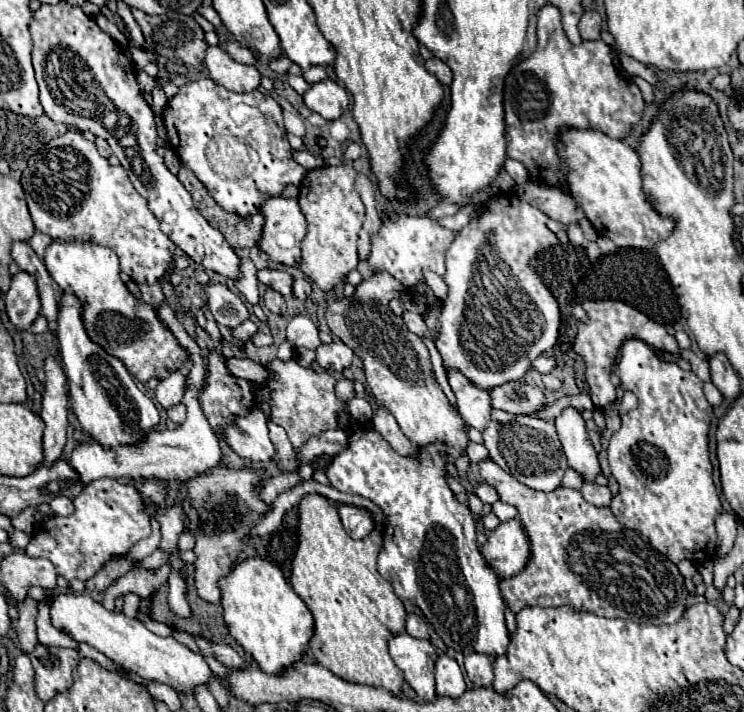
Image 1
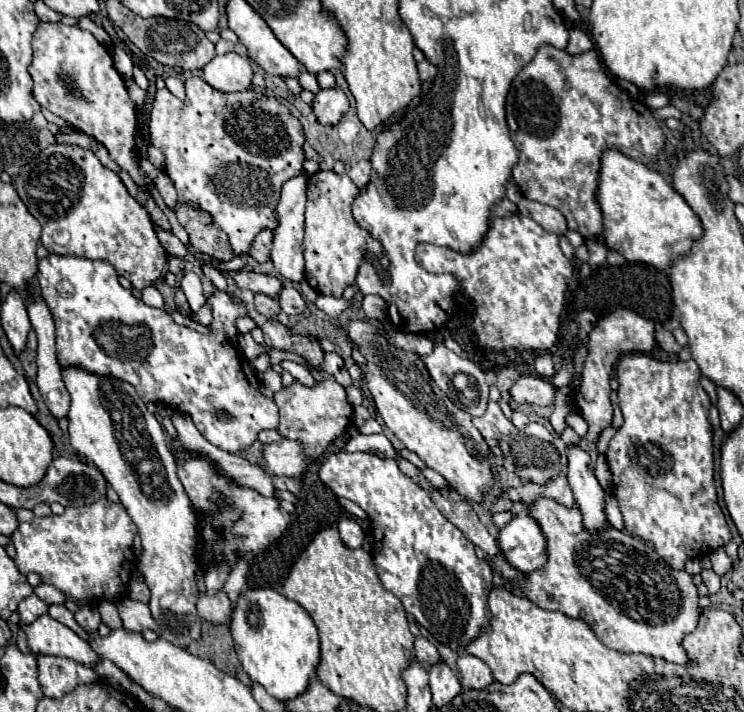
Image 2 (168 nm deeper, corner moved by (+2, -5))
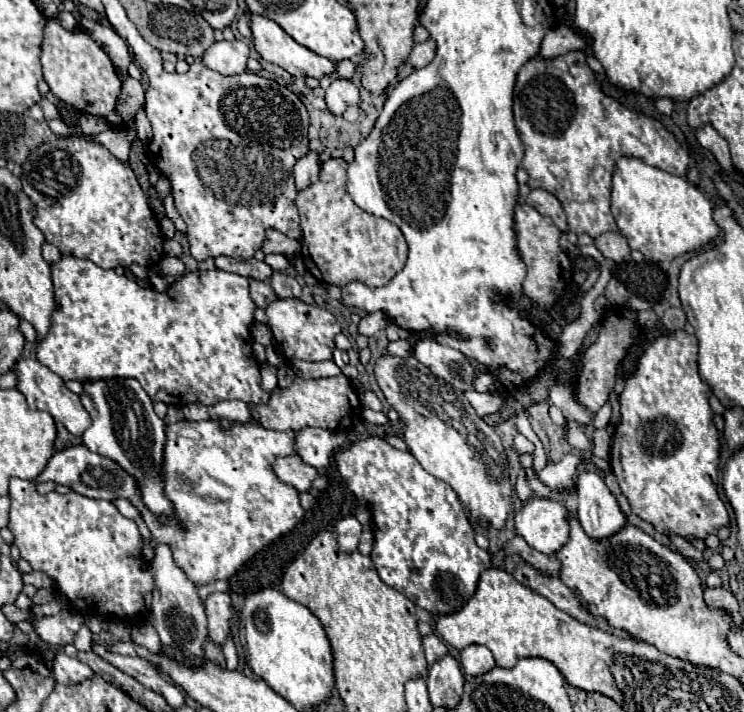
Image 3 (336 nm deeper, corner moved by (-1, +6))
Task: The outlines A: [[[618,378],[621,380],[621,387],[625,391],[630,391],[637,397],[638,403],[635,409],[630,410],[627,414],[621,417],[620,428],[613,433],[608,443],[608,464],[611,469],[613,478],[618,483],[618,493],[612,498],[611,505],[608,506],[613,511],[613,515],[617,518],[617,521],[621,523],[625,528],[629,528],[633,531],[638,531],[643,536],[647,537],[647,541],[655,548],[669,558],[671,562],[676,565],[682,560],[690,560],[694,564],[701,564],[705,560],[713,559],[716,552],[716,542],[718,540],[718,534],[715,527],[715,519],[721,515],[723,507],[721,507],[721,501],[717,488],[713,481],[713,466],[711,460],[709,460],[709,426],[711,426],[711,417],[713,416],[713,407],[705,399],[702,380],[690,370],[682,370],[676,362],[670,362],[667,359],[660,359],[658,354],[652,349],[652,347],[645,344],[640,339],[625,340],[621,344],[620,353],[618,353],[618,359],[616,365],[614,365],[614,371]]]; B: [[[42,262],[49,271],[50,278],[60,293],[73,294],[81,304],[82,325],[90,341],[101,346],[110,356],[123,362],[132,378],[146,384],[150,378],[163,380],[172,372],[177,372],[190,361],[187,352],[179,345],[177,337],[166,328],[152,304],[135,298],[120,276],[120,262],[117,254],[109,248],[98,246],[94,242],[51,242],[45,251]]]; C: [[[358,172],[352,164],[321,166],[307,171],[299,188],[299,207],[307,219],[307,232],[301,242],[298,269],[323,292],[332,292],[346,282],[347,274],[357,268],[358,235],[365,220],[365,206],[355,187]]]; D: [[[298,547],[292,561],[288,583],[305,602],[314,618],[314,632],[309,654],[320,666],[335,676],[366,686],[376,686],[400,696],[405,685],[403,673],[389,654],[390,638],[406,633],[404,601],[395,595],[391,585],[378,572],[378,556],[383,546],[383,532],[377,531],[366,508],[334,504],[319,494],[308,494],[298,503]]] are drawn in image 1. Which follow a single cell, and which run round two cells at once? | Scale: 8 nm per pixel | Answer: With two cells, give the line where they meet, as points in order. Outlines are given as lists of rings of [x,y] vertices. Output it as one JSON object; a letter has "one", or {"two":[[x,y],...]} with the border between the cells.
{"A":"one","B":"one","C":"one","D":{"two":[[337,504],[336,509],[342,527],[352,537],[368,536],[374,527]]}}

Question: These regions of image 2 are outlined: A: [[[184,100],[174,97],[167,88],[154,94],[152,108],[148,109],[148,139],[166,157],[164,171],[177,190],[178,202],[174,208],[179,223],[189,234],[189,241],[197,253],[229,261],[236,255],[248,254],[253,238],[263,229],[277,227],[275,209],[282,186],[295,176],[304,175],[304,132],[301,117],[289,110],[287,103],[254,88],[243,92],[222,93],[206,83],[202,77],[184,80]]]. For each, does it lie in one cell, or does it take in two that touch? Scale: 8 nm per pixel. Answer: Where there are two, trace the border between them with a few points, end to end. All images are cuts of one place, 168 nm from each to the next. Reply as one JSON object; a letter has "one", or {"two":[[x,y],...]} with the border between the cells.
{"A":{"two":[[178,202],[187,201],[204,209],[227,236],[232,252],[235,255]]}}

